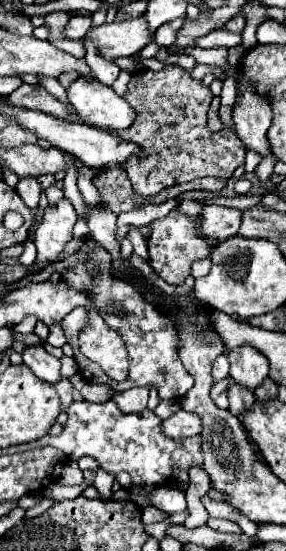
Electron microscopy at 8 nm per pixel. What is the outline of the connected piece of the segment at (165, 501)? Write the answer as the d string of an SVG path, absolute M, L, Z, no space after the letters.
M159 486L159 488L155 488L153 492L147 492L147 494L131 494L131 500L141 504L141 506L147 506L147 502L151 502L155 508L165 510L167 514L187 510L185 494L179 488L173 488L173 486Z

